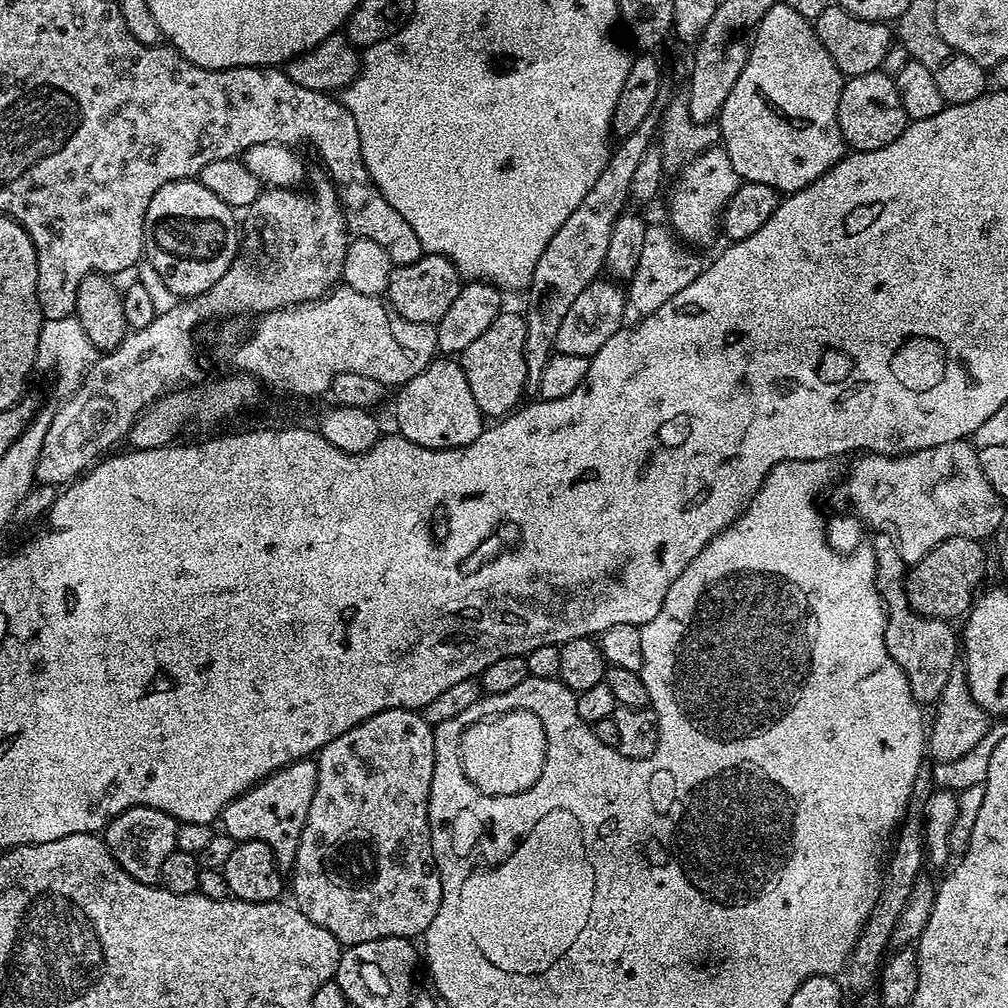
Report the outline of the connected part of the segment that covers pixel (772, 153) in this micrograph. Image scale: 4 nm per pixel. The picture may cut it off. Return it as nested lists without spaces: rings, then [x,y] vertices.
[[[782,2],[770,6],[755,28],[748,60],[718,115],[722,147],[741,181],[765,183],[779,194],[791,194],[830,171],[846,155],[844,135],[838,126],[838,98],[844,81],[834,58],[826,54],[813,21]]]

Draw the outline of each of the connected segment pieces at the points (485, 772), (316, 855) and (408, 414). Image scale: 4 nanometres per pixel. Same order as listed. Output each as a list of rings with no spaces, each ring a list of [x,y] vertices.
[[[518,709],[516,712],[491,716],[470,726],[461,736],[460,765],[464,777],[479,792],[485,792],[488,796],[513,796],[534,786],[534,782],[542,774],[549,753],[550,741],[546,738],[542,722],[534,713]]]
[[[391,708],[382,710],[370,718],[366,718],[358,726],[346,730],[338,738],[334,738],[315,757],[316,785],[314,798],[310,798],[310,814],[306,814],[306,826],[302,830],[302,838],[298,842],[296,861],[290,869],[291,899],[296,907],[310,918],[322,930],[330,930],[334,938],[338,938],[341,946],[361,944],[378,938],[406,936],[409,938],[423,937],[424,932],[434,922],[434,914],[438,914],[438,906],[442,902],[442,882],[432,857],[430,842],[430,822],[428,821],[428,803],[430,802],[430,778],[434,778],[434,734],[433,725],[423,720],[419,711],[411,708]]]
[[[437,358],[422,370],[422,374],[414,374],[410,382],[399,385],[396,396],[396,424],[399,435],[410,442],[427,448],[465,448],[474,442],[478,434],[486,427],[486,417],[478,410],[478,402],[474,402],[474,394],[470,394],[470,382],[466,382],[466,374],[459,363],[452,358]]]

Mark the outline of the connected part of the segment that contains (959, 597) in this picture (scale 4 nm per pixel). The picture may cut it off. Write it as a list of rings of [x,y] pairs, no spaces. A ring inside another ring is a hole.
[[[965,536],[948,538],[946,542],[936,544],[916,564],[911,565],[905,575],[905,588],[912,609],[920,616],[934,617],[936,620],[951,621],[958,616],[963,617],[976,599],[976,593],[974,592],[976,590],[978,592],[983,585],[982,580],[986,572],[986,556],[982,547],[984,546],[981,541]]]

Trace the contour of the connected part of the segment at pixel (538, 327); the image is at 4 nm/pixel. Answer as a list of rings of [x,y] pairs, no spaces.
[[[660,102],[654,104],[648,115],[642,118],[638,129],[621,139],[619,143],[621,145],[611,151],[607,166],[595,180],[589,194],[586,194],[577,210],[574,210],[573,214],[566,218],[566,222],[558,228],[557,234],[554,234],[543,250],[542,257],[538,258],[528,287],[528,306],[526,310],[524,309],[527,322],[526,343],[523,347],[527,370],[524,384],[532,384],[532,388],[541,386],[542,372],[549,358],[554,354],[558,327],[562,324],[562,318],[574,304],[574,299],[578,298],[586,286],[592,284],[603,271],[614,222],[627,207],[630,184],[636,167],[653,147],[659,135],[664,107],[665,105]]]

